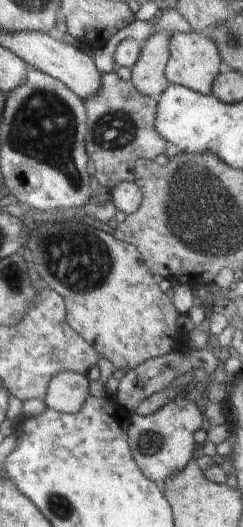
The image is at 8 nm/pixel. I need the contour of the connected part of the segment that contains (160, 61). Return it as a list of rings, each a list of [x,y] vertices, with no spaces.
[[[156,32],[141,40],[142,51],[132,66],[130,81],[144,95],[157,98],[168,87],[165,67],[168,61],[168,36],[171,33]]]

